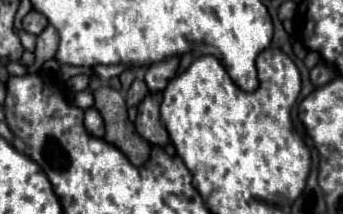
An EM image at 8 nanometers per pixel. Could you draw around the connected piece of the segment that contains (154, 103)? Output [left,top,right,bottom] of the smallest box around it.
[136,94,168,146]

